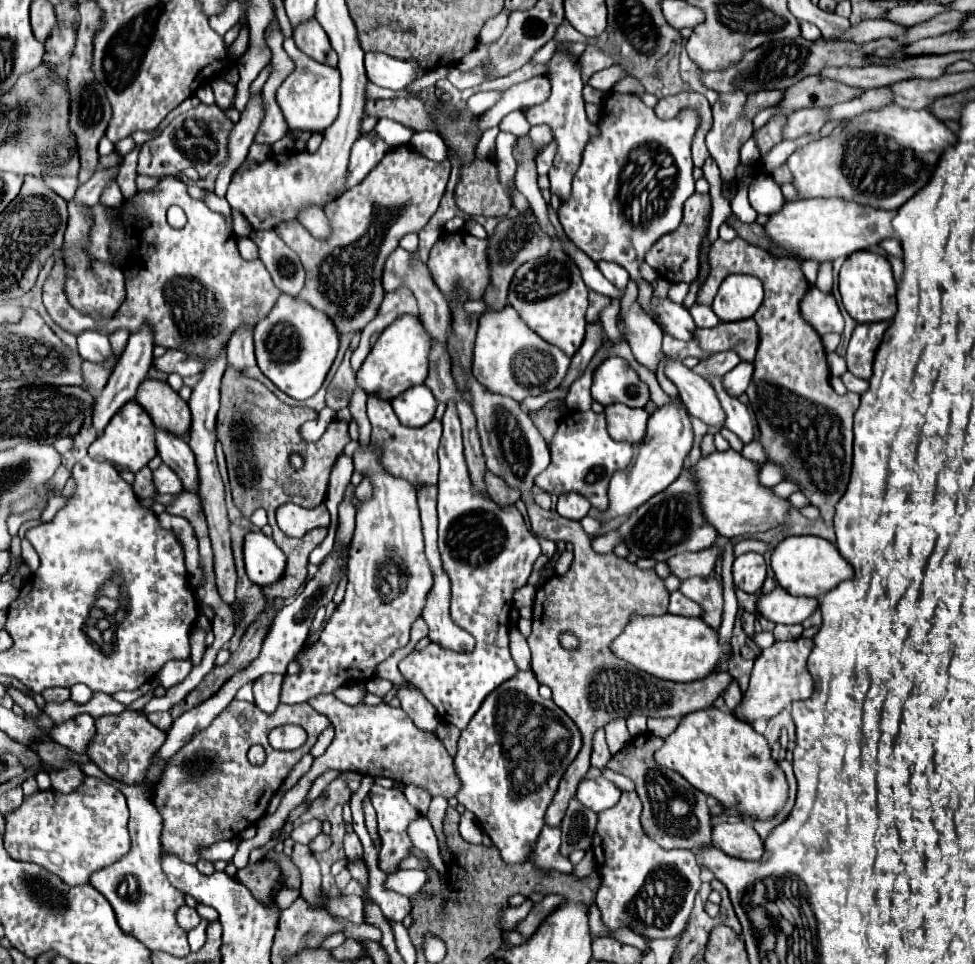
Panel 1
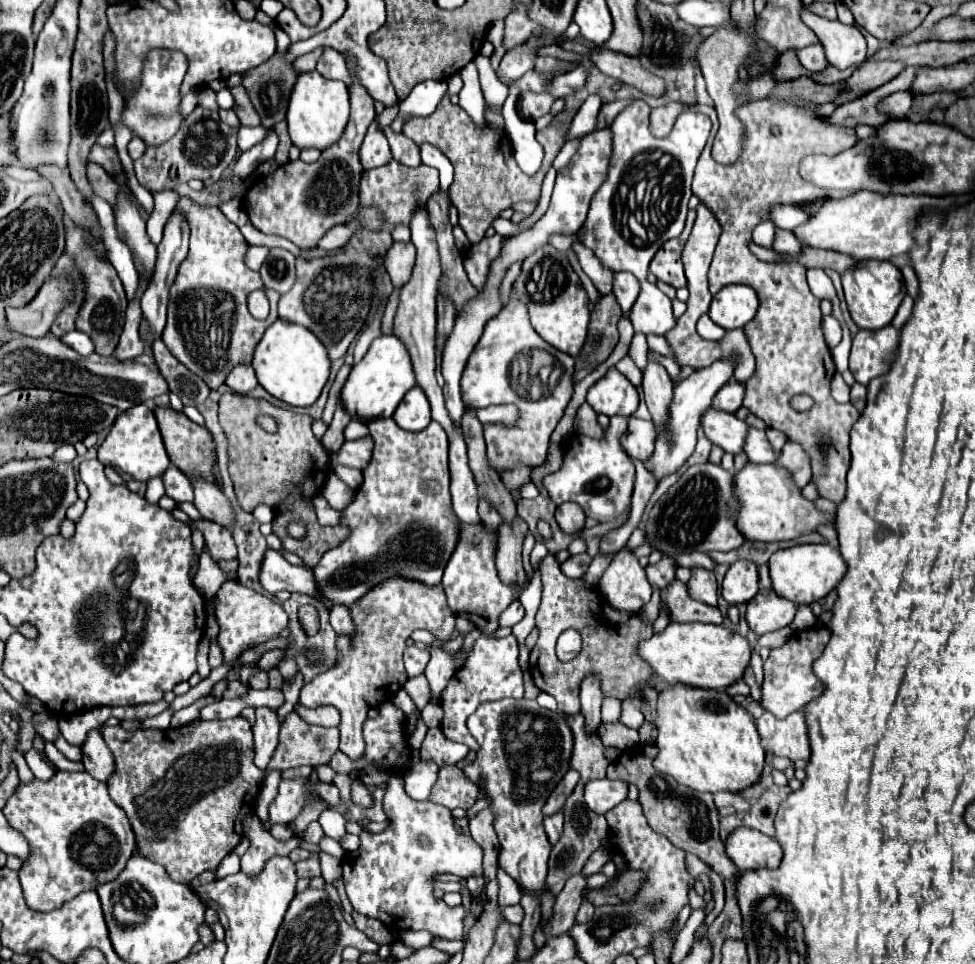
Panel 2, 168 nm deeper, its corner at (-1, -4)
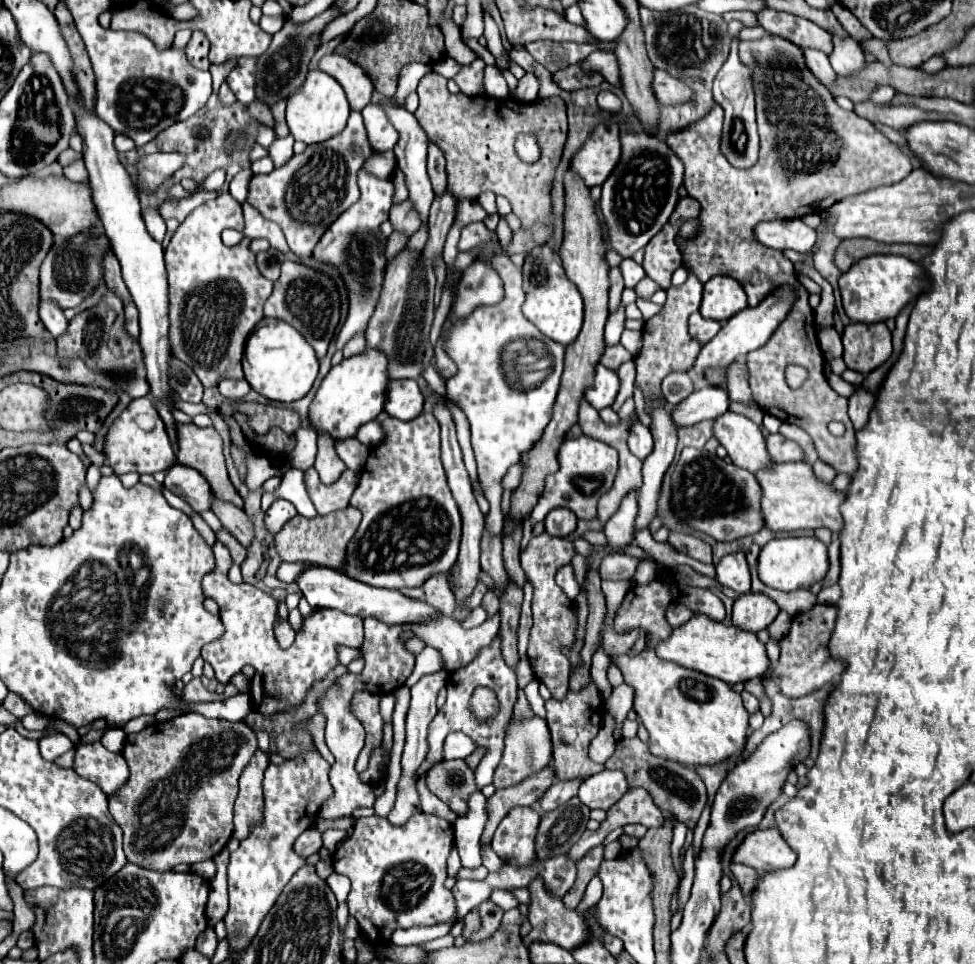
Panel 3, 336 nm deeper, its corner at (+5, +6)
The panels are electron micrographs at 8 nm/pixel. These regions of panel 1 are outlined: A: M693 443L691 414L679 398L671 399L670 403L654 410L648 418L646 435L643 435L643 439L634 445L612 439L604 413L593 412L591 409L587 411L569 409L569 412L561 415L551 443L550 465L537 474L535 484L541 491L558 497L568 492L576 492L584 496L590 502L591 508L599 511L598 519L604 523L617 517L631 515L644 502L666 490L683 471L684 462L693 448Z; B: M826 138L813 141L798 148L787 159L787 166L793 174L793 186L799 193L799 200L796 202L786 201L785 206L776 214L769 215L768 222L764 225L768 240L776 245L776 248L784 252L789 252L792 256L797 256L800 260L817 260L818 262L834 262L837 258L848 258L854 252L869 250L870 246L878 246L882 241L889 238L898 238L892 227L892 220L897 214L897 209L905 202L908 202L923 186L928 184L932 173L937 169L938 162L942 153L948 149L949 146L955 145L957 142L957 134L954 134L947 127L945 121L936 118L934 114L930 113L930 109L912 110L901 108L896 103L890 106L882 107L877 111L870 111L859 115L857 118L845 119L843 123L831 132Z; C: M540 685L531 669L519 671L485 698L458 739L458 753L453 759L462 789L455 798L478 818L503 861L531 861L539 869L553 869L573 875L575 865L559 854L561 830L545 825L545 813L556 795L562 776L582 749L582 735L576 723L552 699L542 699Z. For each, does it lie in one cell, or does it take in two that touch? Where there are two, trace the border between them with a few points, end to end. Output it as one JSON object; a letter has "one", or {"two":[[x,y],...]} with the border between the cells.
{"A":{"two":[[633,445],[628,465],[617,471],[609,480],[606,489],[606,508],[599,512]]},"B":{"two":[[800,198],[838,197],[874,208],[896,210]]},"C":{"two":[[544,824],[535,841],[531,860]]}}

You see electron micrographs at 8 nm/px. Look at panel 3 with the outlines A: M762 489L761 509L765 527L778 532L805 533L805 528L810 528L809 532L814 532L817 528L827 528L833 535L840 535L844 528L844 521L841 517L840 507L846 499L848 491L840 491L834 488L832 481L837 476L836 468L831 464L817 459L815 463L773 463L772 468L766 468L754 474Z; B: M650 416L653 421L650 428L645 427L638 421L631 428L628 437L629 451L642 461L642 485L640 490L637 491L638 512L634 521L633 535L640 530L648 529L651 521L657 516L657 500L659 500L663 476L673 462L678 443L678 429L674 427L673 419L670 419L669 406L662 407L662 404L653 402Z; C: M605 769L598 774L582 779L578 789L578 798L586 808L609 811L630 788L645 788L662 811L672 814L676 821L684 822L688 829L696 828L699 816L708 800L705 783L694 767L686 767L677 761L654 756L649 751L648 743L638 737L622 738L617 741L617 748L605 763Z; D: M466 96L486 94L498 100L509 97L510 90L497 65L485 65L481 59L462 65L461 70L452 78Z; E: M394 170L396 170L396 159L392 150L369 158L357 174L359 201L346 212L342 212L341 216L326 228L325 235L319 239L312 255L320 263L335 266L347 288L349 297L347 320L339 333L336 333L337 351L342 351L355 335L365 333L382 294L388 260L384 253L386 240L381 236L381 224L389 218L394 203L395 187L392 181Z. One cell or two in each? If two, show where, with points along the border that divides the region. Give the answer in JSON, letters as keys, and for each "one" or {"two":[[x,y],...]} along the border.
{"A":{"two":[[812,464],[813,472],[822,481],[831,483]]},"B":{"two":[[650,428],[649,431],[653,441],[652,450],[641,460]]},"C":{"two":[[605,769],[619,769],[624,774],[629,788]]},"D":{"two":[[485,65],[482,68],[482,87],[484,93]]},"E":{"two":[[364,166],[367,171],[378,177],[391,178]]}}

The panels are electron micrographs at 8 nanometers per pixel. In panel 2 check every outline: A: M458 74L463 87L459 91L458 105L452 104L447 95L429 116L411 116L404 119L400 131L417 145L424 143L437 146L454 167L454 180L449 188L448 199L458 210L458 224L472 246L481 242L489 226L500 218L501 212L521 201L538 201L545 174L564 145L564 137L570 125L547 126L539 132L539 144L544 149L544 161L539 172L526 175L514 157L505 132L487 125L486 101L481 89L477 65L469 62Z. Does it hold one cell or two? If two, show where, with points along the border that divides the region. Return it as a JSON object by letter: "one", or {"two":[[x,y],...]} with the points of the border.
{"A":{"two":[[457,105],[460,105],[479,127],[488,126]]}}

